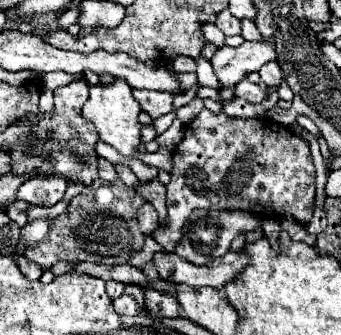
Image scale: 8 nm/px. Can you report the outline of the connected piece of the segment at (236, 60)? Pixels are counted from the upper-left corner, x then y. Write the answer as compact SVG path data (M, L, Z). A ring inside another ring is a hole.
M268 39L244 41L240 47L220 47L210 59L218 81L224 87L236 85L246 73L258 71L268 61L276 61L274 43L268 43Z

